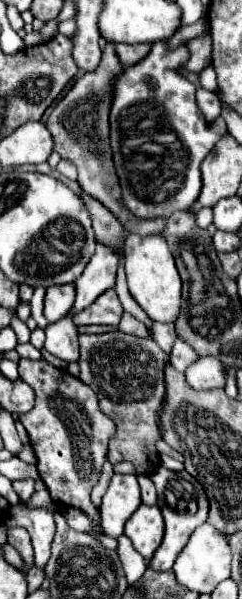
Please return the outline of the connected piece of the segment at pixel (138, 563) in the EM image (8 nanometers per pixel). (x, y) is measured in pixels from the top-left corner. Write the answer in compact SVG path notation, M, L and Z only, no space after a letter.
M125 535L117 537L117 553L123 563L123 571L127 575L127 581L135 583L143 575L143 571L147 569L147 561L133 549L131 541Z

